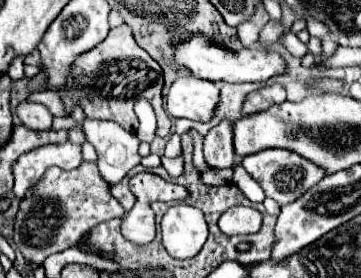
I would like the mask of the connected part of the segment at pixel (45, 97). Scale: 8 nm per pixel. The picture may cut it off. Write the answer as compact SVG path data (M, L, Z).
M42 91L42 93L32 93L30 95L32 101L38 101L38 103L44 103L54 117L68 117L70 113L66 113L66 109L62 107L62 99L54 93L54 91Z

